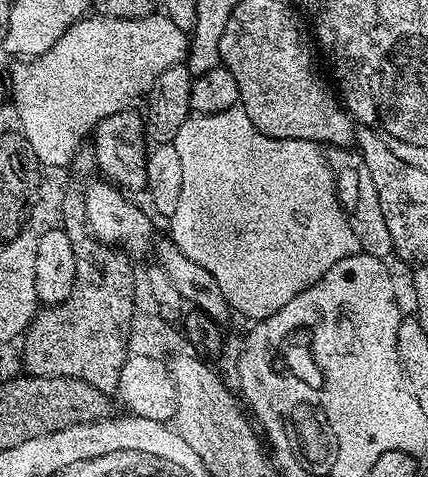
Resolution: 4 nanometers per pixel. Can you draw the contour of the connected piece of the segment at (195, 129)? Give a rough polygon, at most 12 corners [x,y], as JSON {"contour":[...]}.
{"contour":[[190,115],[168,235],[253,322],[358,251],[326,153]]}

